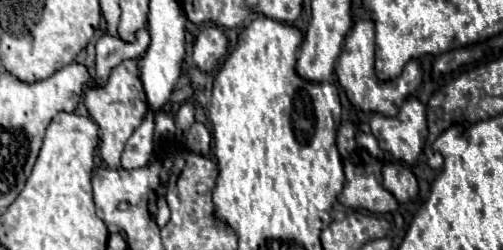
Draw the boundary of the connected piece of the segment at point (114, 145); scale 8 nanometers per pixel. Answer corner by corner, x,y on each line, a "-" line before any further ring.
127,60
127,62
121,62
121,66
113,68
105,88
87,88
85,106
89,110
89,116
97,122
101,130
99,158
103,166
109,170
121,170
121,152
125,148
125,142
129,140
133,130
143,122
149,110
147,98
145,98
145,92
137,74
137,60

